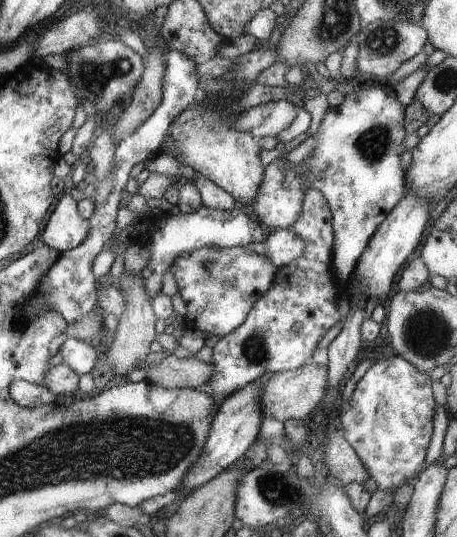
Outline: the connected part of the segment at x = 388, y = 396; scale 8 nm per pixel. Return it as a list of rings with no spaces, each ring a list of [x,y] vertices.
[[[394,355],[373,364],[356,383],[349,402],[343,401],[338,426],[357,452],[379,489],[396,491],[405,479],[417,477],[425,465],[433,433],[433,389],[429,373]]]

